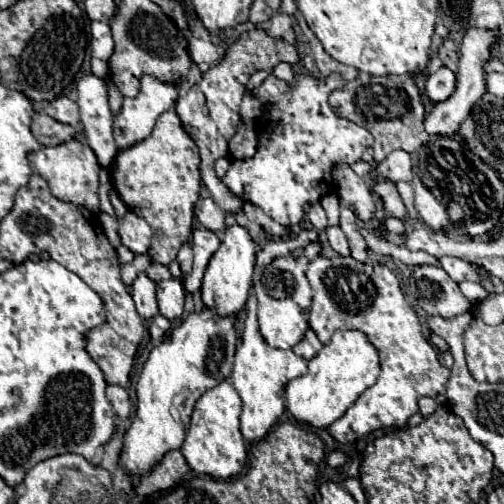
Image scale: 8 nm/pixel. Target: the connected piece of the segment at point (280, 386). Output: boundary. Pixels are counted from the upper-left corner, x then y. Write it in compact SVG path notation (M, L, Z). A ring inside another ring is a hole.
M250 295L248 299L248 317L244 323L244 333L242 341L236 349L236 361L234 361L234 371L228 378L229 383L234 385L238 391L244 407L240 415L240 431L244 439L248 441L258 441L262 439L270 427L282 417L286 401L284 401L284 389L290 379L296 379L308 371L306 359L298 357L292 349L274 349L270 347L264 337L258 331L258 321L256 321L256 299Z

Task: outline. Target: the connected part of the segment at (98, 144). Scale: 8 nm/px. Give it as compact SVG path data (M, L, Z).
M84 75L78 81L78 107L80 121L84 125L84 137L92 147L98 163L110 167L118 149L112 137L112 113L108 107L108 93L104 79Z

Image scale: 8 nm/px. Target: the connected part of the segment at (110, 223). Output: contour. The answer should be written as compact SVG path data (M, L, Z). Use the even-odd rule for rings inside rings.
M100 213L100 223L102 223L104 233L106 233L106 237L110 239L110 243L112 243L114 247L118 247L118 245L120 245L120 239L118 239L118 219L116 219L116 217L110 217L110 215L106 215L106 213Z

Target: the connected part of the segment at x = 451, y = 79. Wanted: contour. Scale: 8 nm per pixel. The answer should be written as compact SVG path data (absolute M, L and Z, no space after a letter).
M440 67L436 73L430 73L426 79L426 89L424 95L432 101L432 103L440 103L446 101L456 89L456 77L448 67Z

